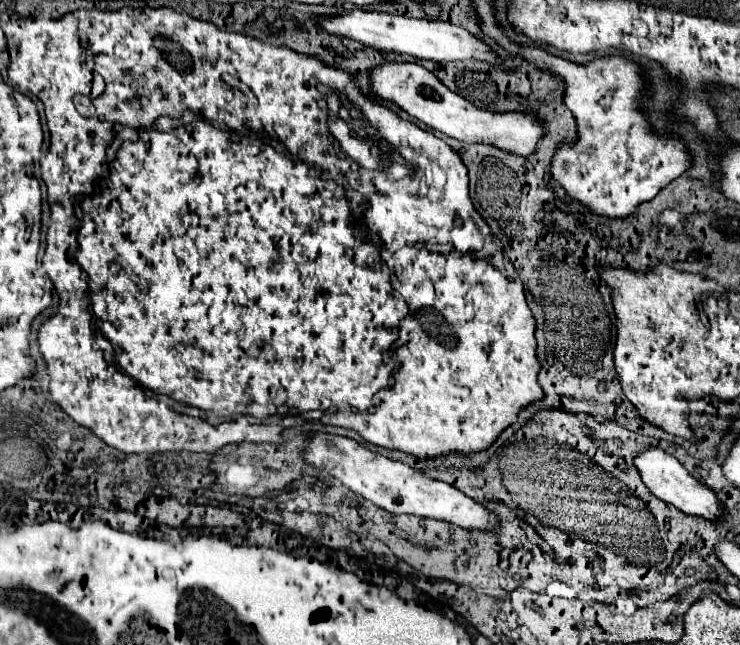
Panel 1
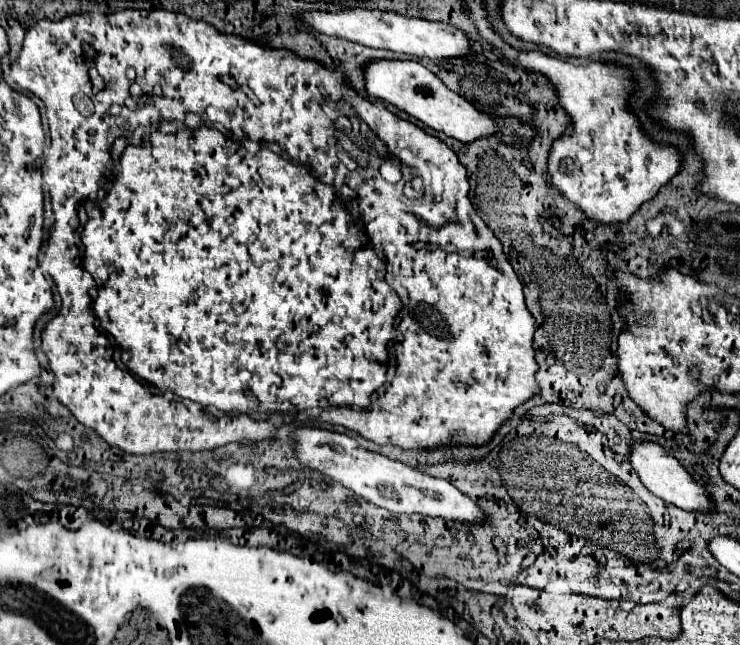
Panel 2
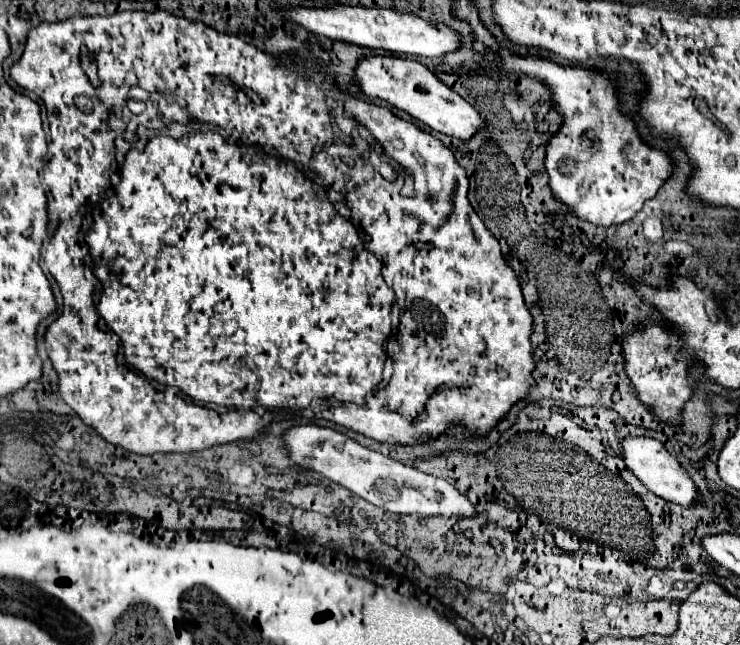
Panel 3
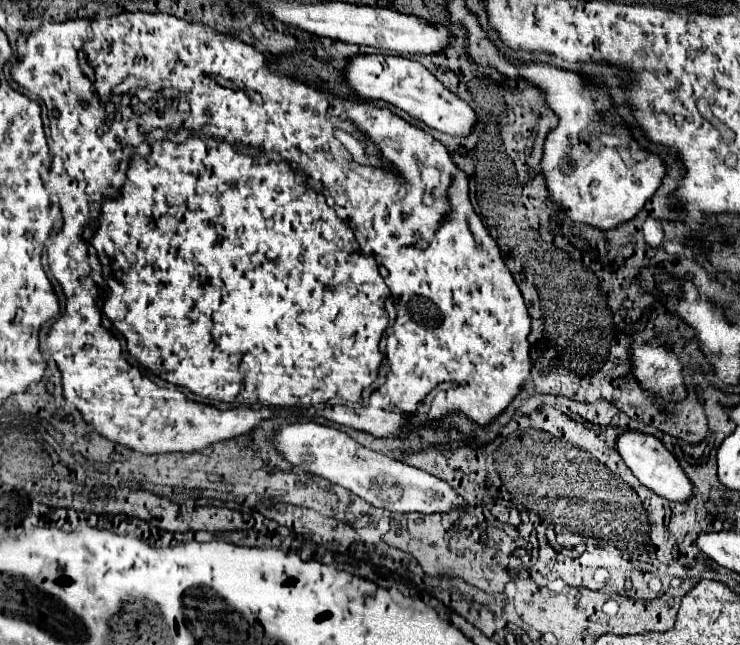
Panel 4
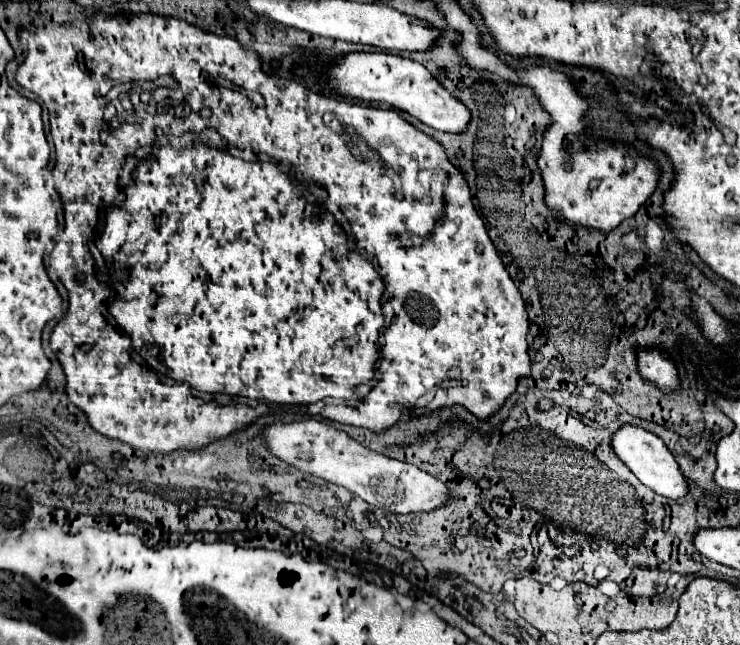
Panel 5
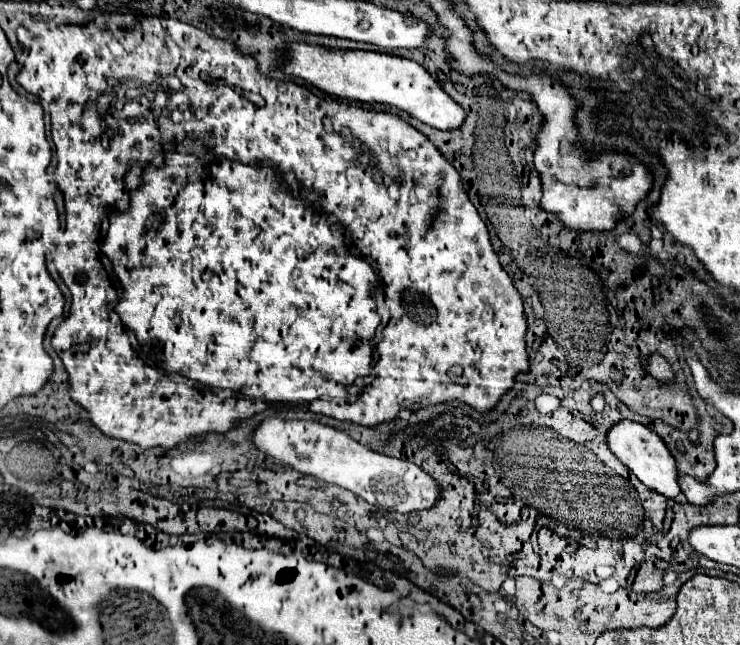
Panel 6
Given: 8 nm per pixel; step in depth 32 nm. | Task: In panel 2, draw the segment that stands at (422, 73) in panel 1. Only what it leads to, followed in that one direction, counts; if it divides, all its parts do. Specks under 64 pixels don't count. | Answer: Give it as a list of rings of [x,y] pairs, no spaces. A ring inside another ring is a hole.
[[[372,60],[362,68],[362,76],[364,76],[364,86],[366,86],[368,96],[386,100],[386,102],[394,104],[396,108],[408,112],[410,116],[422,120],[432,130],[442,132],[460,142],[472,142],[482,136],[498,134],[508,144],[516,142],[516,138],[518,138],[518,140],[522,140],[524,146],[528,146],[530,138],[534,134],[526,122],[518,122],[516,118],[494,120],[490,116],[484,116],[462,96],[458,96],[450,88],[446,88],[438,76],[434,76],[428,68],[424,68],[416,60]]]

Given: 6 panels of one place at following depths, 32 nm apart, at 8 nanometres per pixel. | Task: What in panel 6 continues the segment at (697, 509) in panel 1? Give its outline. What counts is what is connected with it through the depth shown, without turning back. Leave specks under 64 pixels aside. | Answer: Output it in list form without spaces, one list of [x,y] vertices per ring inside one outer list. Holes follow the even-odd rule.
[[[624,418],[624,420],[618,420],[616,424],[612,424],[612,428],[606,432],[606,442],[608,442],[610,452],[622,464],[626,464],[636,474],[636,478],[640,478],[650,490],[660,492],[666,498],[674,498],[680,494],[680,488],[676,482],[676,474],[678,474],[676,462],[674,462],[670,450],[666,448],[666,444],[662,442],[662,438],[654,430],[650,430],[648,426],[644,426],[640,422]]]

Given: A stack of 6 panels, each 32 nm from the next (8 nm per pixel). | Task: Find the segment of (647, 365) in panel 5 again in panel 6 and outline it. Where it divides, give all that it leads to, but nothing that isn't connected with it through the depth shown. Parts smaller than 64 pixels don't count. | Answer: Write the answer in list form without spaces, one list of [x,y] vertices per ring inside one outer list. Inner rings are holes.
[[[652,354],[652,356],[648,356],[648,360],[646,360],[644,364],[648,364],[646,370],[648,370],[654,378],[658,378],[660,382],[668,382],[668,380],[672,380],[672,376],[674,376],[674,372],[670,370],[666,358],[662,358],[660,354]]]

